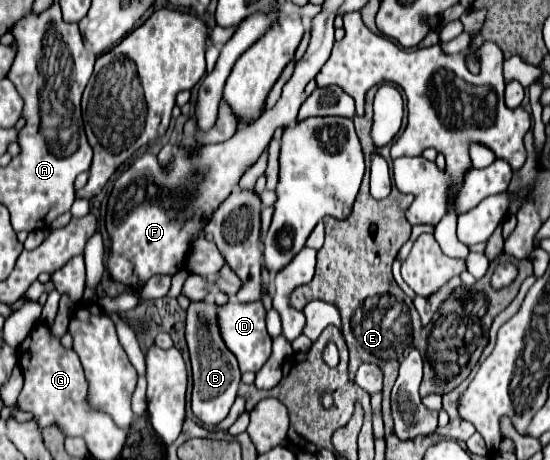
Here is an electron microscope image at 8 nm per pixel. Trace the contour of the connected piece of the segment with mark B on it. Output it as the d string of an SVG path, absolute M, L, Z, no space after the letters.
M192 302L188 308L186 318L186 342L190 350L192 362L192 376L194 376L194 390L192 390L192 412L204 424L220 424L230 406L236 400L238 386L240 386L240 368L236 356L228 352L220 328L218 328L218 306L212 302Z

